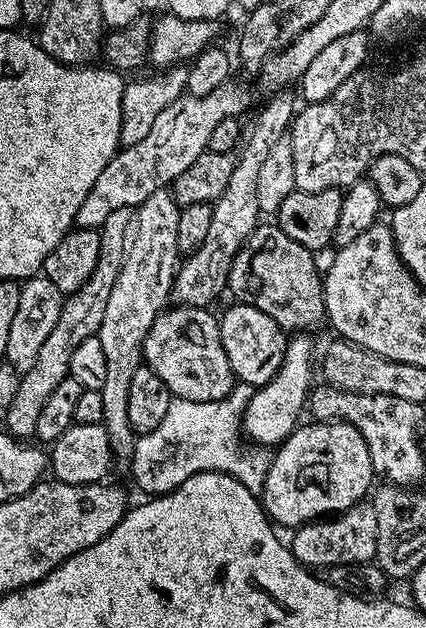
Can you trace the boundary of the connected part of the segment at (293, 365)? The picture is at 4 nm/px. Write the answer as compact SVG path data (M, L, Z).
M305 335L298 336L289 341L286 345L284 362L280 370L270 379L267 384L261 385L255 391L253 398L246 406L246 413L243 414L240 424L251 436L253 443L258 446L277 446L299 427L298 415L304 412L308 404L308 397L312 387L310 381L310 344L305 340Z

